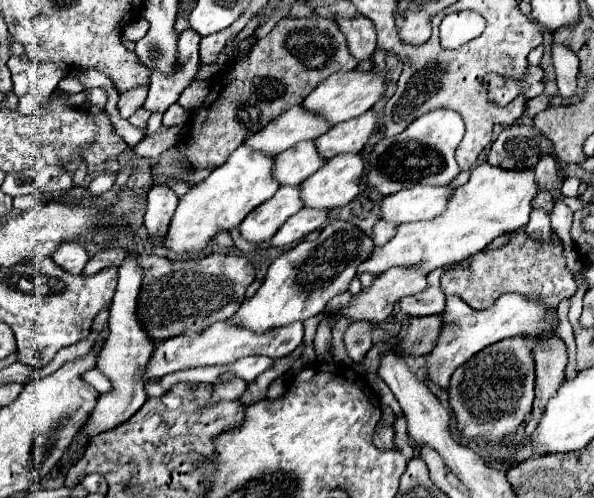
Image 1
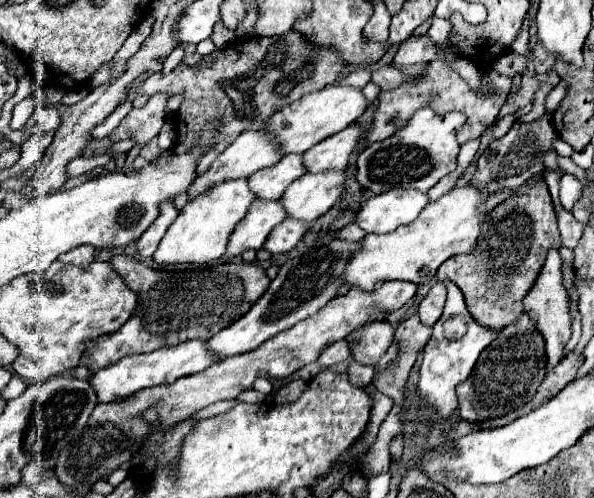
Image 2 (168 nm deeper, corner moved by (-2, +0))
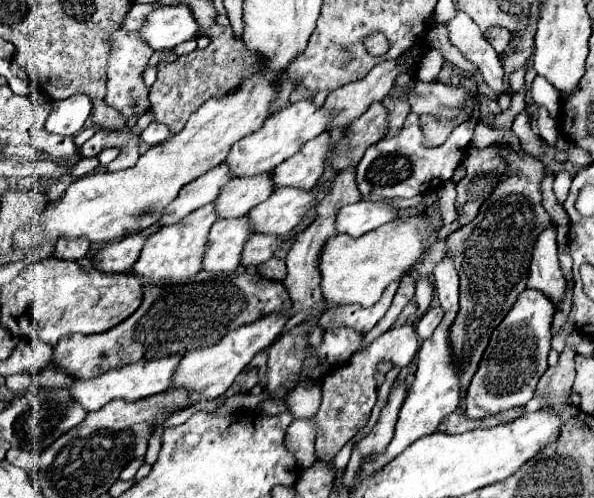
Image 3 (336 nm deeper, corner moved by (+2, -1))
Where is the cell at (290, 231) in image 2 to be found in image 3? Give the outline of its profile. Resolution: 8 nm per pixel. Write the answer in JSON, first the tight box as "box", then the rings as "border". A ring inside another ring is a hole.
{"box":[240,233,278,267],"border":[[[252,233],[242,249],[242,257],[240,257],[240,267],[248,267],[248,265],[254,265],[258,267],[260,263],[268,261],[274,253],[278,245],[278,239],[276,237],[268,237],[268,235],[262,235],[262,233]]]}

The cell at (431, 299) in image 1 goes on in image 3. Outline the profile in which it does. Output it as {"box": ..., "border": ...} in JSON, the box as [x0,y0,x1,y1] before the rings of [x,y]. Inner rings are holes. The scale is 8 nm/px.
{"box":[416,307,444,339],"border":[[[432,307],[432,309],[428,309],[426,315],[420,319],[420,323],[418,323],[418,327],[416,327],[416,333],[418,333],[422,339],[432,337],[436,325],[442,321],[442,315],[444,315],[444,311],[442,311],[440,307]]]}

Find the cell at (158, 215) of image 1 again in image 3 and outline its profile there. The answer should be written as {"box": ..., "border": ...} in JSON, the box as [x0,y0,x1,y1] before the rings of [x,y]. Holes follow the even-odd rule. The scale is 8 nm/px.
{"box":[94,233,144,273],"border":[[[140,233],[128,235],[118,243],[108,243],[100,249],[100,253],[94,257],[94,267],[102,273],[126,273],[130,265],[136,263],[144,237]]]}

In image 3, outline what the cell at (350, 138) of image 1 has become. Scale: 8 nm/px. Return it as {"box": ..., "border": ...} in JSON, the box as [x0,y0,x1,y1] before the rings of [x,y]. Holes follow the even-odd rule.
{"box":[272,133,330,189],"border":[[[330,133],[308,141],[296,155],[288,157],[272,171],[272,181],[276,187],[298,187],[312,189],[320,175],[324,173],[326,153],[330,151]]]}

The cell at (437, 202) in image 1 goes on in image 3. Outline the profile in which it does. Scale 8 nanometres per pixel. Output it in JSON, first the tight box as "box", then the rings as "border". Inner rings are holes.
{"box":[336,201,396,237],"border":[[[358,201],[336,213],[336,233],[360,237],[396,219],[396,207],[384,201]]]}

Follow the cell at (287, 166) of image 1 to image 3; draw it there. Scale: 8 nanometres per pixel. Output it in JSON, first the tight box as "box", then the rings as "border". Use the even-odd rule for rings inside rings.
{"box":[214,173,274,219],"border":[[[262,173],[260,177],[232,179],[220,189],[218,197],[214,199],[214,211],[218,219],[244,217],[252,207],[266,201],[272,191],[274,185],[270,173]]]}

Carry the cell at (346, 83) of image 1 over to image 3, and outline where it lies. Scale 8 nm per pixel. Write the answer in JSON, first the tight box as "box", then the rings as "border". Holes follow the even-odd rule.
{"box":[224,99,332,177],"border":[[[310,99],[296,101],[284,107],[282,111],[274,113],[272,117],[268,117],[268,121],[264,123],[260,131],[238,141],[232,147],[230,155],[224,159],[224,163],[228,165],[232,177],[254,177],[260,173],[274,171],[282,161],[286,161],[296,151],[300,151],[306,141],[324,133],[324,127],[328,125],[328,121],[332,121],[332,113],[324,113],[324,109],[316,107]]]}

